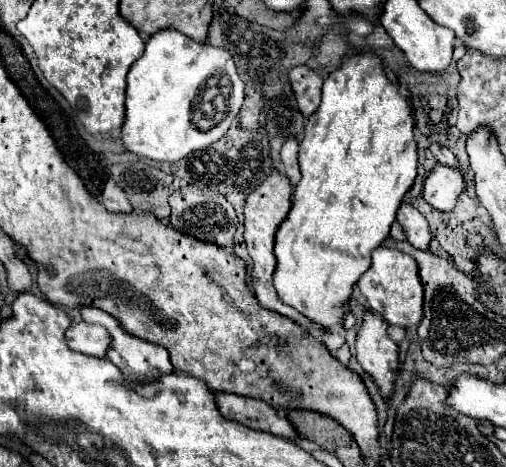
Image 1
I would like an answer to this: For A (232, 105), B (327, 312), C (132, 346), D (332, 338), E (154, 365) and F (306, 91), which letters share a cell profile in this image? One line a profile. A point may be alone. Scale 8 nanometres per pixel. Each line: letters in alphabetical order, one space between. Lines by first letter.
A
B
C E
D
F

